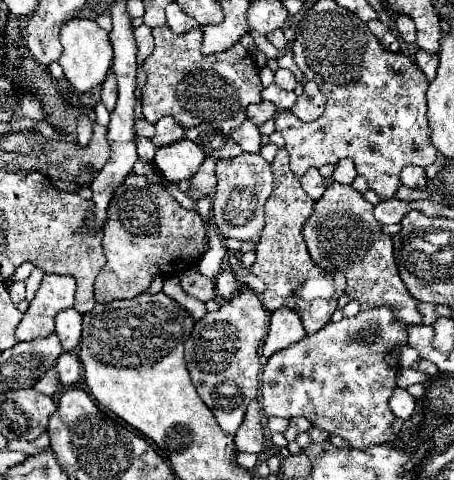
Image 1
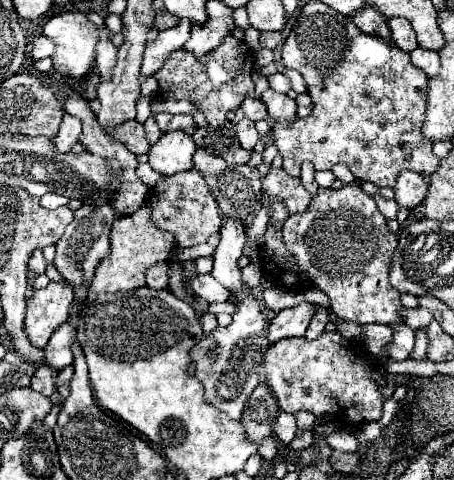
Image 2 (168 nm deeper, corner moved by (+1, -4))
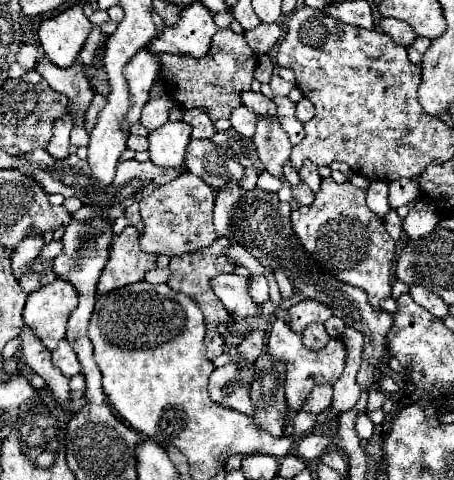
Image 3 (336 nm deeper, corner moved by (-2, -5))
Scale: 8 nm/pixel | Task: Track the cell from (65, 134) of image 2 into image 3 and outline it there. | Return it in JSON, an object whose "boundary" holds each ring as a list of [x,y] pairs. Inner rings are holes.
{"boundary":[[[66,114],[60,120],[54,122],[54,130],[52,130],[52,140],[48,144],[48,152],[52,158],[56,160],[64,160],[68,156],[68,148],[70,148],[70,130],[72,130],[72,116]]]}

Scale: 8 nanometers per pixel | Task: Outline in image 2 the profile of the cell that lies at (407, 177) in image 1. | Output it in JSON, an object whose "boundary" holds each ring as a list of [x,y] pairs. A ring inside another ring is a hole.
{"boundary":[[[403,171],[393,189],[395,189],[395,201],[399,203],[399,207],[415,209],[417,205],[423,203],[427,195],[429,179],[415,171]]]}

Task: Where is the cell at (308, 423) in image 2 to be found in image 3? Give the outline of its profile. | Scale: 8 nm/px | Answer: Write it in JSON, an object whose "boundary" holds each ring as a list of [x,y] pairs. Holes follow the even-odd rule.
{"boundary":[[[316,384],[310,392],[308,402],[302,406],[306,412],[324,412],[332,402],[332,386],[330,384]]]}

